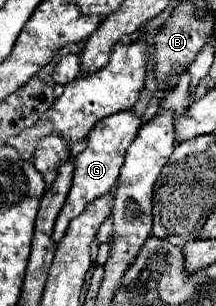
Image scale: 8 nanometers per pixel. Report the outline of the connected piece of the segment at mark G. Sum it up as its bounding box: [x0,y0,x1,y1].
[51,111,141,243]

